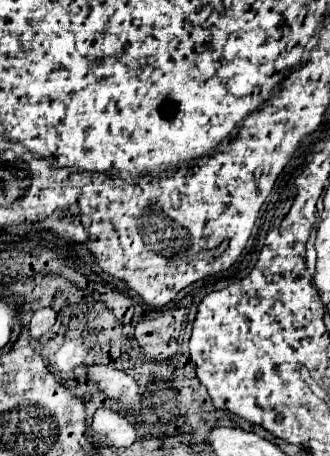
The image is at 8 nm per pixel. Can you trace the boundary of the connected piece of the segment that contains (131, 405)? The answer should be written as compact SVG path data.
M85 366L85 370L87 370L87 378L95 380L95 384L107 394L107 398L119 400L121 408L125 408L131 414L137 414L141 410L139 386L131 376L111 366Z

